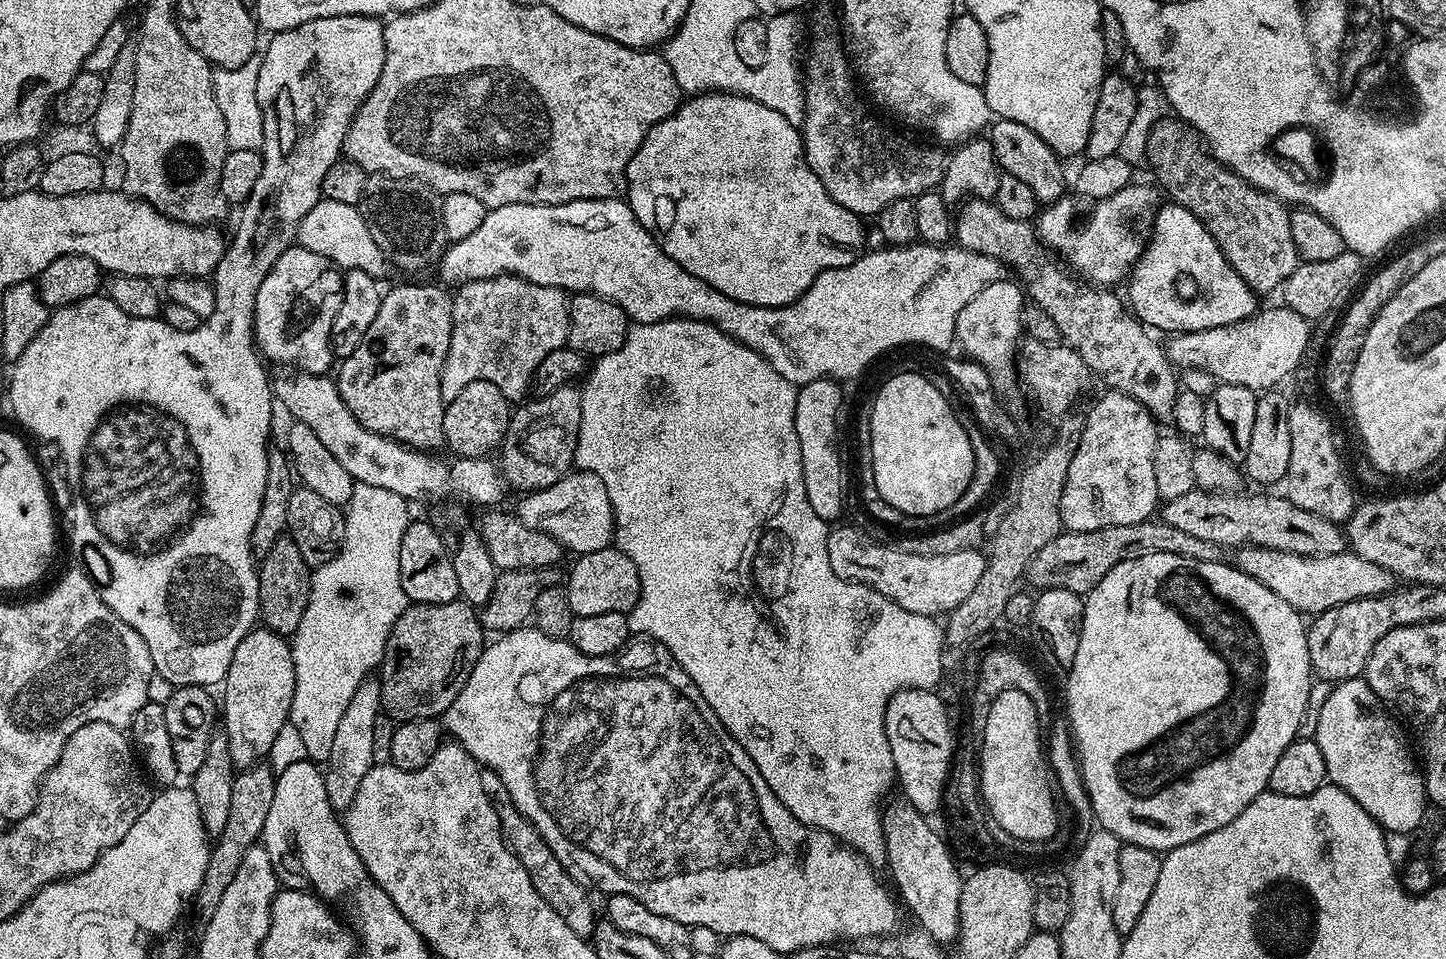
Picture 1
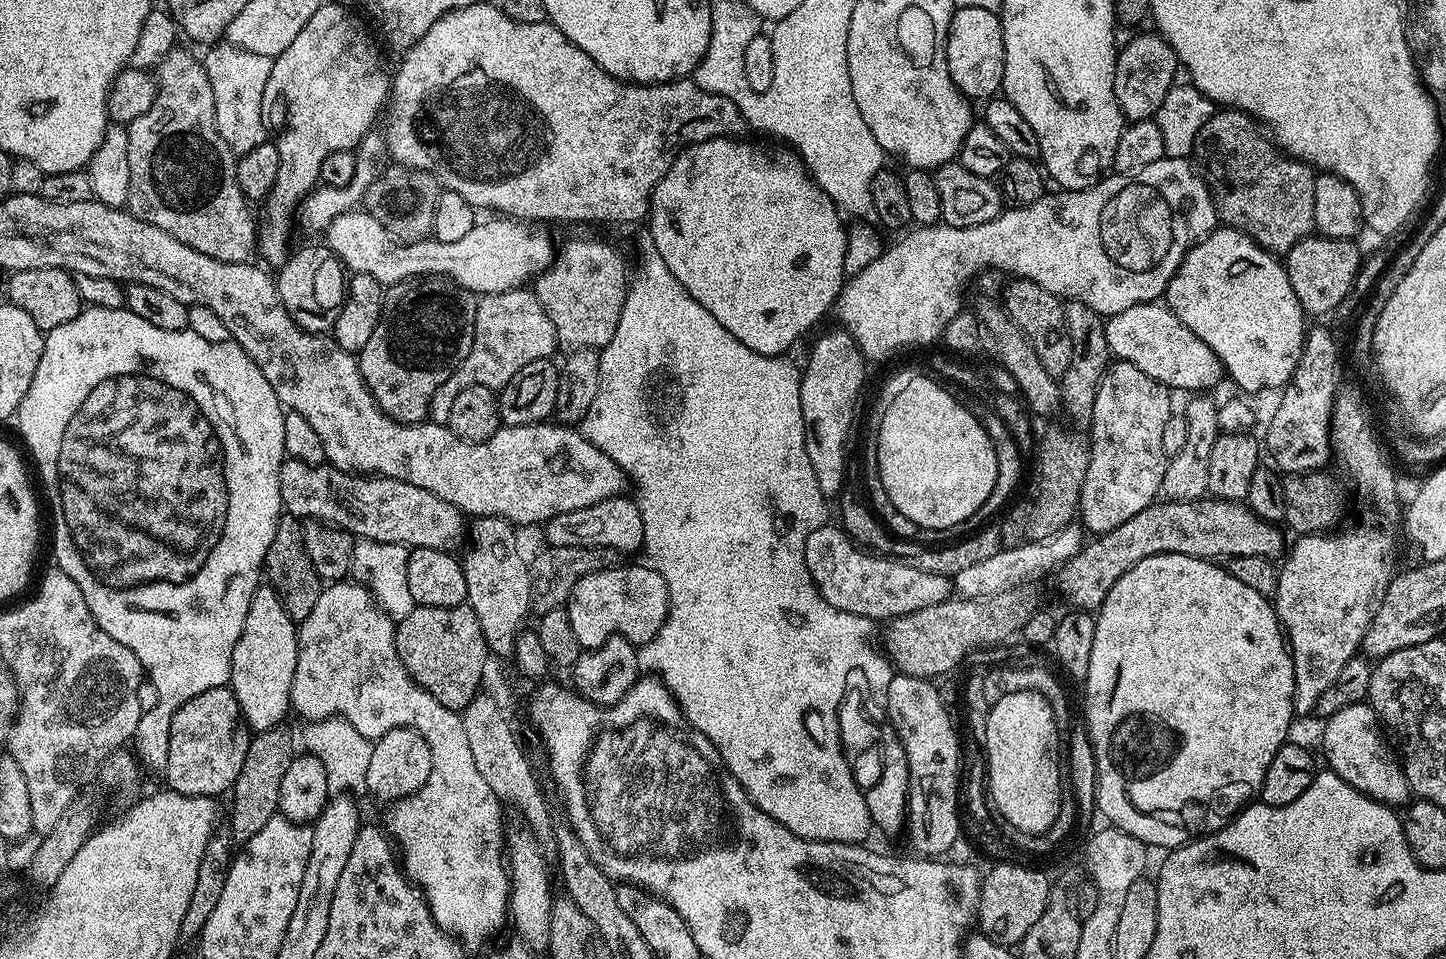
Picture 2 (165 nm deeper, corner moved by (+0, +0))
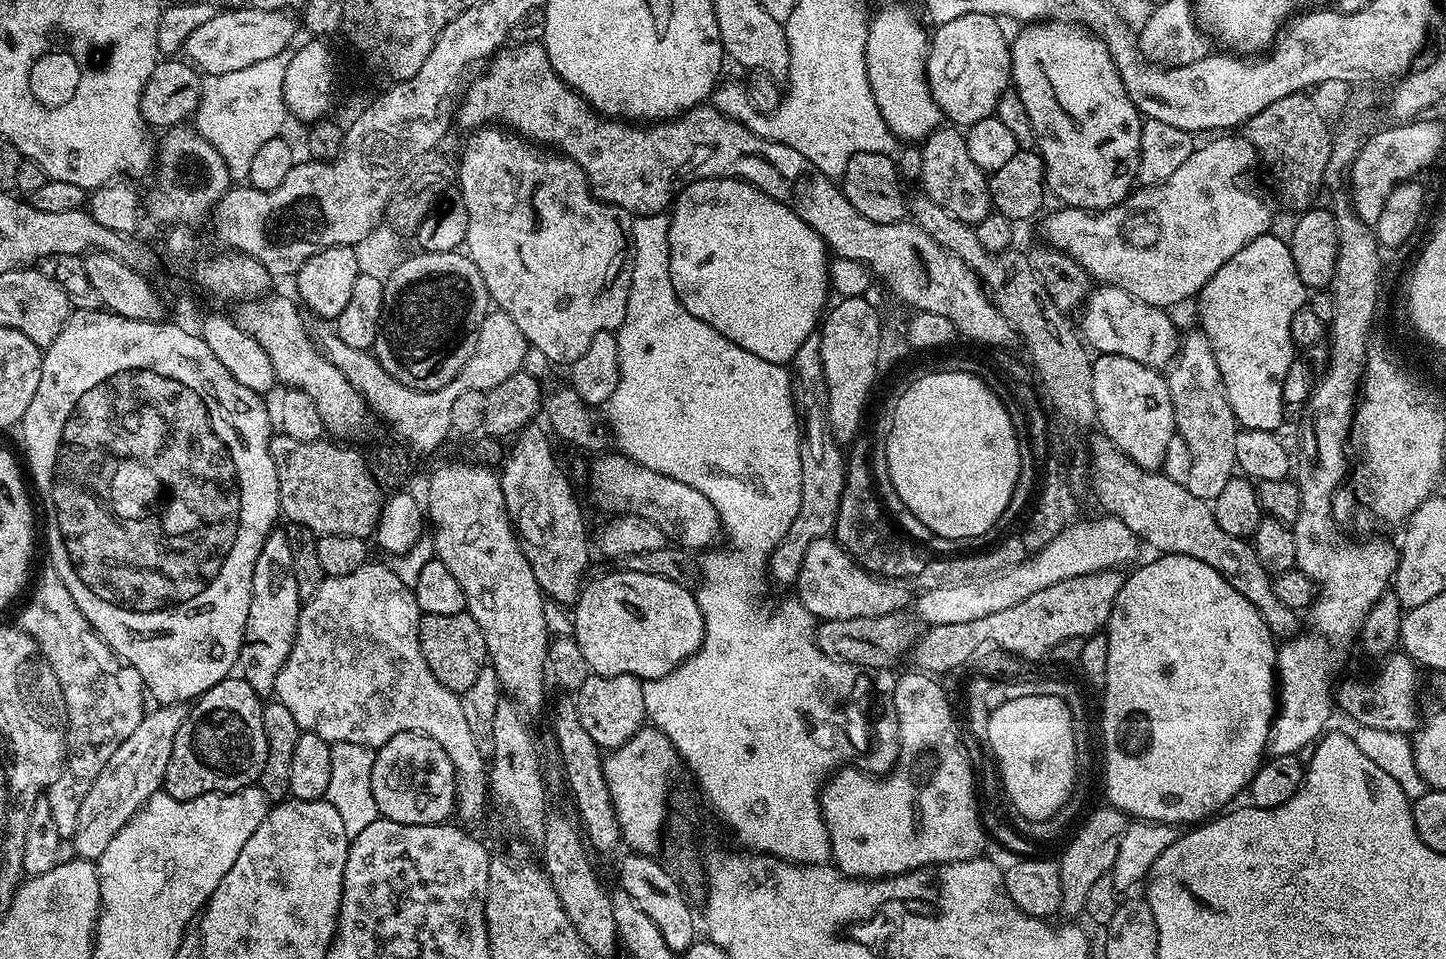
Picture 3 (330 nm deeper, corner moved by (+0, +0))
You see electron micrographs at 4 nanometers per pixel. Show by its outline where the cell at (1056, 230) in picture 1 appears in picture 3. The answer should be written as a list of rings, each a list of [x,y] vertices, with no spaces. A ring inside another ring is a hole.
[[[1220,134],[1209,144],[1197,147],[1160,184],[1140,186],[1127,196],[1123,202],[1106,212],[1087,212],[1084,208],[1057,207],[1057,212],[1045,215],[1044,236],[1049,245],[1059,252],[1066,253],[1088,271],[1093,281],[1103,282],[1126,290],[1132,299],[1155,308],[1172,310],[1183,300],[1199,297],[1202,286],[1210,280],[1223,264],[1228,262],[1254,238],[1265,235],[1272,224],[1272,212],[1264,205],[1264,200],[1248,188],[1246,172],[1252,159],[1251,147],[1239,137]]]

